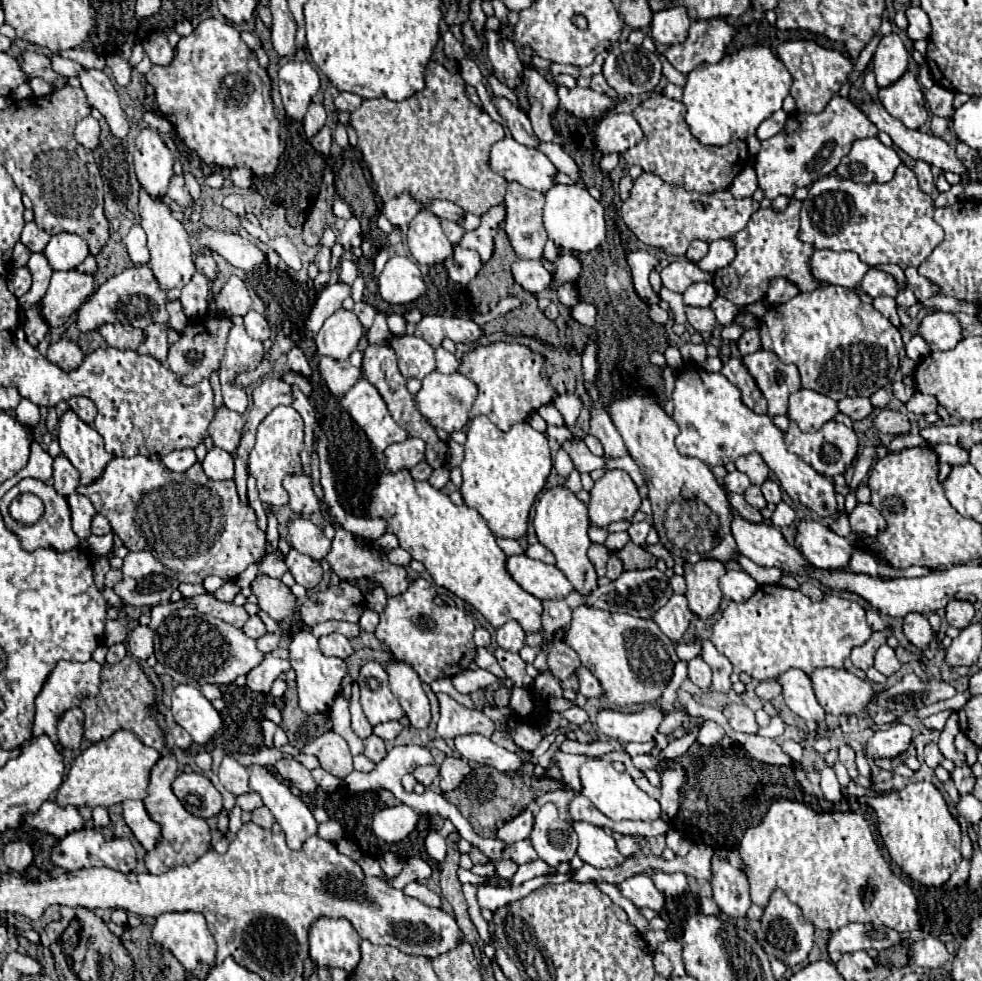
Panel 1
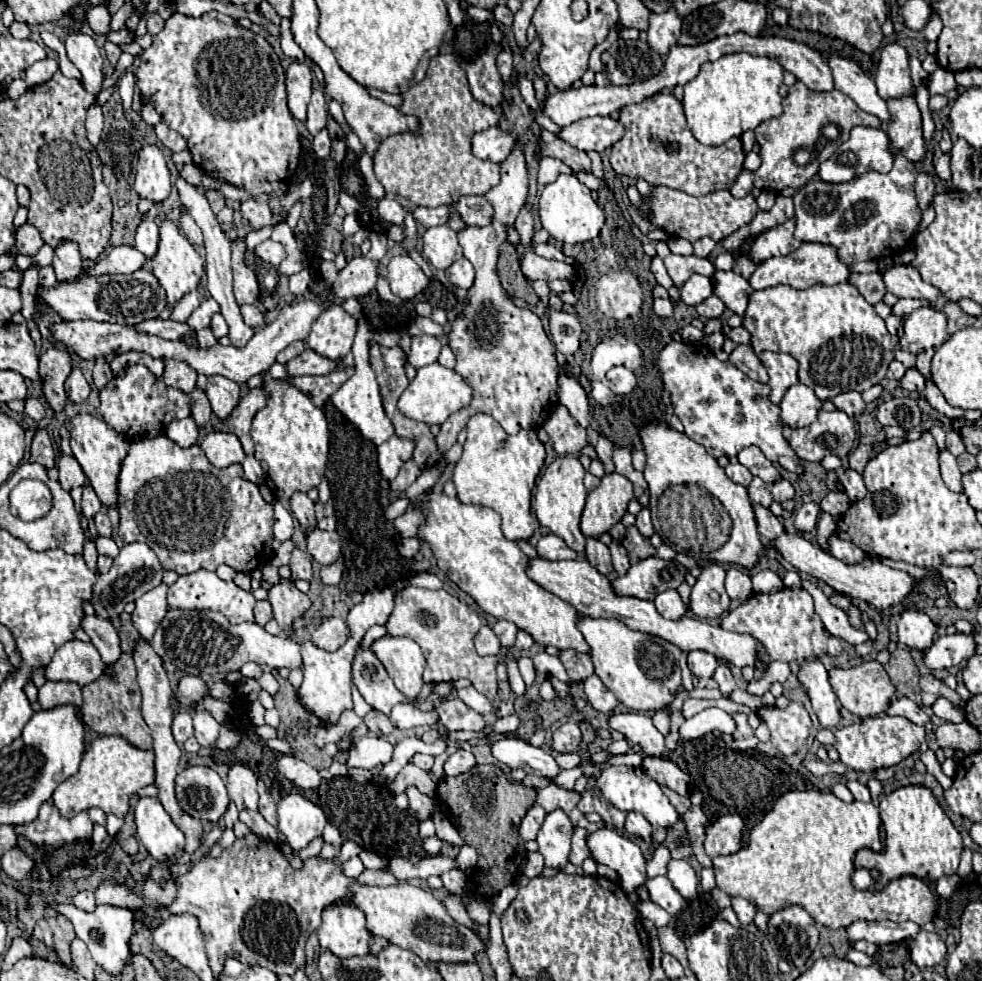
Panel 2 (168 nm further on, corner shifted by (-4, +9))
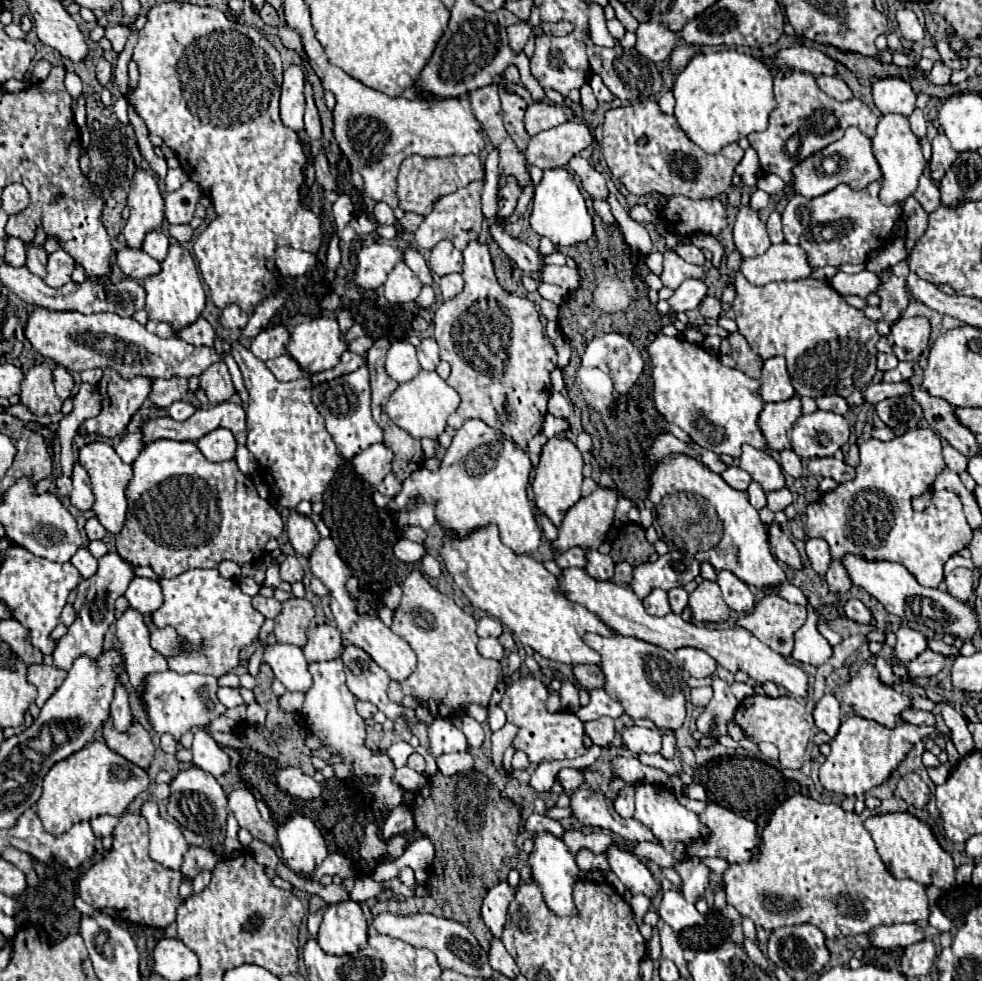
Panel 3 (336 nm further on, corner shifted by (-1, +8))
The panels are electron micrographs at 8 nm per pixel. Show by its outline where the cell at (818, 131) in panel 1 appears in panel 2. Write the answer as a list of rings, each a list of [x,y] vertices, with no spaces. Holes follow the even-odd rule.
[[[795,81],[789,87],[787,95],[783,97],[783,109],[785,113],[781,117],[769,119],[755,129],[755,139],[759,143],[759,157],[761,157],[761,167],[753,173],[755,187],[773,193],[783,191],[785,187],[799,189],[809,179],[813,179],[819,171],[819,163],[831,157],[837,151],[837,147],[849,139],[849,131],[855,125],[873,129],[883,127],[883,123],[875,115],[861,111],[849,95],[841,91],[829,91],[829,93],[811,91],[801,81]],[[797,149],[805,149],[809,153],[807,163],[799,165],[795,161]]]

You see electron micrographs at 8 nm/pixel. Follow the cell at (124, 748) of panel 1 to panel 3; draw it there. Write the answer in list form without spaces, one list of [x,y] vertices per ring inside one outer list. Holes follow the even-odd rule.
[[[92,742],[84,746],[76,756],[54,764],[44,778],[44,790],[36,802],[36,812],[48,832],[54,836],[66,832],[80,820],[92,820],[100,814],[110,814],[120,818],[126,814],[134,798],[150,786],[148,772],[124,756],[110,750],[104,742]]]

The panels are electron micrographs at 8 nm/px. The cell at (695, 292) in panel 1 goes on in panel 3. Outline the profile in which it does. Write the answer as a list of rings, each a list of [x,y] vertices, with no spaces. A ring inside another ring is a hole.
[[[688,278],[688,280],[684,280],[674,290],[674,296],[668,298],[668,304],[670,304],[672,312],[688,312],[688,310],[694,310],[706,298],[706,290],[708,288],[706,288],[704,280]]]

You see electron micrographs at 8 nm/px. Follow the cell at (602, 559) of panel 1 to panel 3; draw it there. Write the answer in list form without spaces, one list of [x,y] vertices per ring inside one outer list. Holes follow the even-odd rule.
[[[586,550],[586,572],[596,580],[610,580],[614,576],[614,560],[598,550]]]

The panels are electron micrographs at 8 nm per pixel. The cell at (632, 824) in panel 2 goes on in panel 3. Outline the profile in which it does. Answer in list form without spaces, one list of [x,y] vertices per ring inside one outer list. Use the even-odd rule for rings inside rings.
[[[622,792],[616,800],[614,800],[614,808],[622,818],[632,818],[634,816],[634,800],[632,800],[632,792]]]

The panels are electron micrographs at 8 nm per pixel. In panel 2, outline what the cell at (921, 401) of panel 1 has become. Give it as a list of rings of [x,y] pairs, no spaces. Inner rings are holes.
[[[907,369],[905,375],[903,375],[903,379],[899,383],[901,383],[901,387],[905,391],[909,391],[913,395],[923,393],[923,389],[925,389],[925,379],[923,379],[923,375],[917,369]]]

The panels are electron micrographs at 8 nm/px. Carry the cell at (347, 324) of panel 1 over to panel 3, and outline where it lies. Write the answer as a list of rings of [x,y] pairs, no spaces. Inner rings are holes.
[[[320,316],[292,330],[288,354],[306,374],[334,368],[346,350],[344,334],[334,316]]]

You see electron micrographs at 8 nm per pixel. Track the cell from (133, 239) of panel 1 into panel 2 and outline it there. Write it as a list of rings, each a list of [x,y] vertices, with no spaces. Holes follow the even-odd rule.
[[[143,221],[143,223],[137,227],[135,247],[137,247],[143,255],[147,255],[147,257],[151,259],[151,257],[155,257],[157,245],[159,245],[159,227],[157,227],[153,221]]]

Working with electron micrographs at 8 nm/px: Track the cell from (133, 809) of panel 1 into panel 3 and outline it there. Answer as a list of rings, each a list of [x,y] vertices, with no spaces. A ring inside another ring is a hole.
[[[146,800],[142,804],[140,814],[148,822],[148,828],[150,828],[150,858],[172,870],[180,868],[182,856],[188,848],[180,826],[164,820],[160,816],[158,804],[152,800]]]

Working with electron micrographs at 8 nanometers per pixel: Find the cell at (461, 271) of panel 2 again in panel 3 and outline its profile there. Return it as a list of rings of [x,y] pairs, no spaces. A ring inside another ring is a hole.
[[[448,274],[448,276],[442,276],[440,278],[440,290],[442,290],[442,296],[448,300],[448,298],[454,298],[456,294],[460,294],[464,288],[464,278],[462,274]]]

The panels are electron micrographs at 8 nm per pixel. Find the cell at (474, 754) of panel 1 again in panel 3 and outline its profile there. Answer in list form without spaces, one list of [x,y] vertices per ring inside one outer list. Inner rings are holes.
[[[562,768],[562,770],[556,774],[556,778],[558,778],[560,784],[566,788],[566,792],[568,792],[568,788],[578,788],[578,786],[582,786],[582,782],[584,782],[582,772],[580,772],[580,770],[572,770],[572,768]]]

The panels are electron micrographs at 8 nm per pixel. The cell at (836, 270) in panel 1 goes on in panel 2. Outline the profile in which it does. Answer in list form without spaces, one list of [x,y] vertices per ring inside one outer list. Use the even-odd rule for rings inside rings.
[[[801,243],[799,249],[791,251],[785,257],[771,257],[763,263],[757,265],[755,273],[749,279],[749,285],[753,289],[767,289],[779,283],[791,285],[793,289],[809,289],[815,283],[823,283],[823,285],[835,285],[835,283],[845,283],[849,277],[849,265],[841,263],[835,249],[821,245],[821,243]]]

